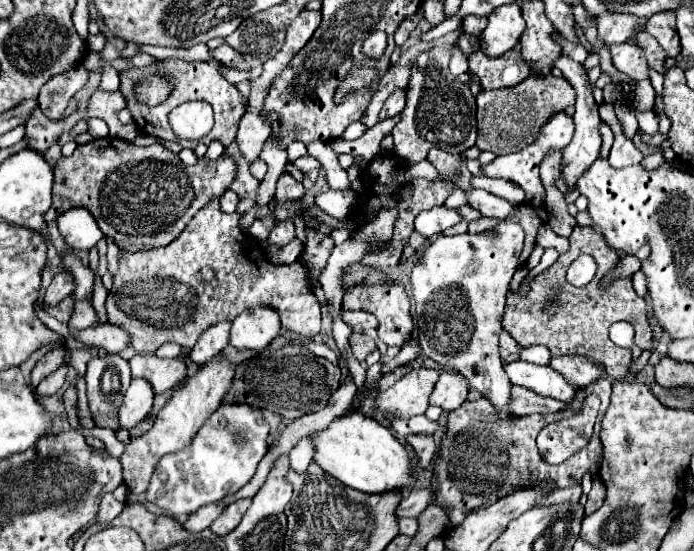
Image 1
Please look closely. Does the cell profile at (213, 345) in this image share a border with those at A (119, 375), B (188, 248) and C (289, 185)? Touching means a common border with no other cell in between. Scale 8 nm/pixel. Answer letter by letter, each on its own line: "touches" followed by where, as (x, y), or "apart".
A: apart
B: touches (206, 330)
C: apart

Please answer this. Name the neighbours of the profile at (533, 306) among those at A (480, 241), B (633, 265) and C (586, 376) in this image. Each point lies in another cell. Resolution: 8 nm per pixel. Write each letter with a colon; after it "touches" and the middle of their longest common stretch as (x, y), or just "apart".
A: touches (503, 310)
B: touches (623, 276)
C: touches (585, 357)

